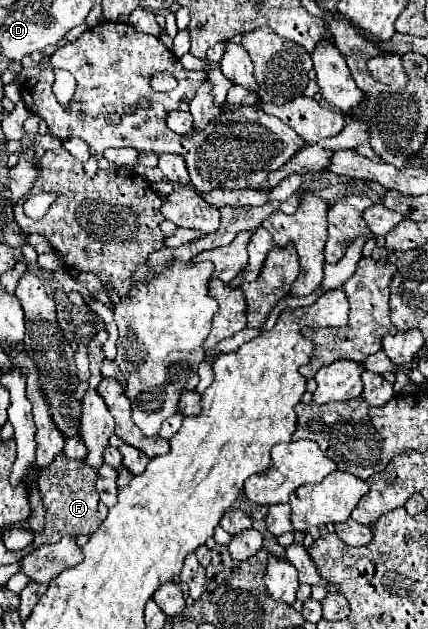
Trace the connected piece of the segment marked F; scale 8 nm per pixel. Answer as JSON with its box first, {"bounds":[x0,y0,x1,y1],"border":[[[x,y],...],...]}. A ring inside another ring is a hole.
{"bounds":[40,455,108,539],"border":[[[58,455],[58,459],[54,459],[54,463],[40,473],[40,493],[46,497],[48,507],[46,519],[58,519],[58,539],[67,535],[92,535],[106,519],[108,507],[100,501],[96,491],[96,477],[98,473],[92,467],[86,467],[84,461],[66,459],[64,455]]]}

